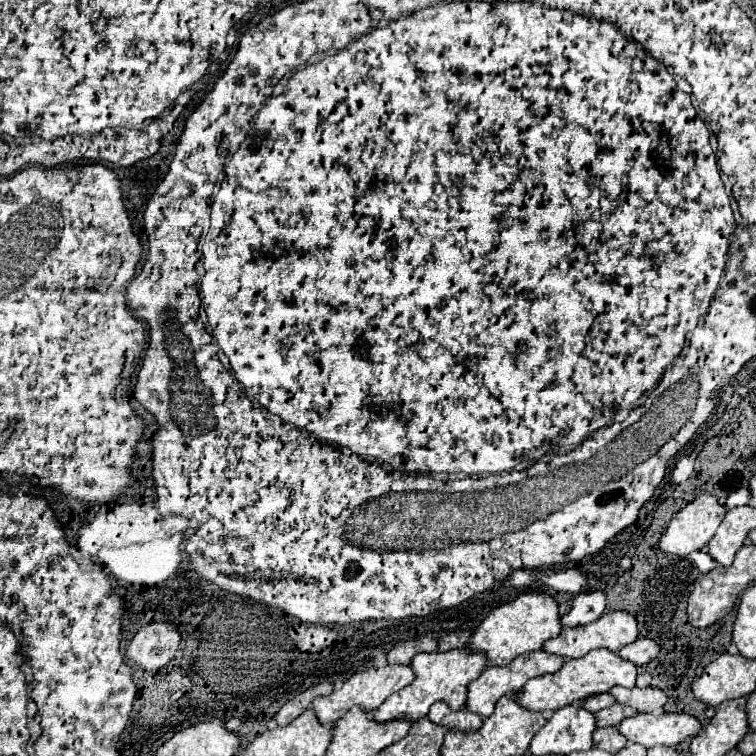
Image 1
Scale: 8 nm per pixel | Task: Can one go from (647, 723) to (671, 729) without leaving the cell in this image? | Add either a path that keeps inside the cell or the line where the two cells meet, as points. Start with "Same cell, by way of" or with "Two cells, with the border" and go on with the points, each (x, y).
Same cell, by way of (659, 727)

